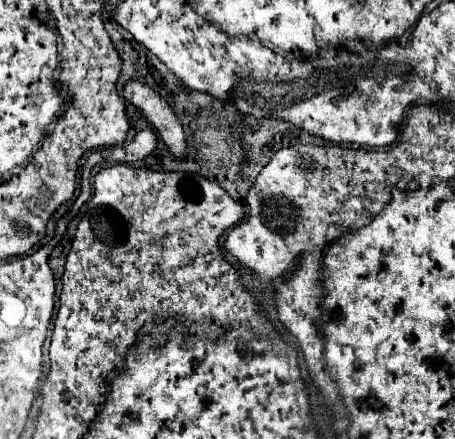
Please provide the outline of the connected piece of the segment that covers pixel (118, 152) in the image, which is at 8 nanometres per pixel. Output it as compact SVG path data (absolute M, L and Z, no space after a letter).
M144 129L130 143L110 149L112 151L110 159L120 161L120 163L134 163L148 157L154 149L156 149L156 135L152 129Z

